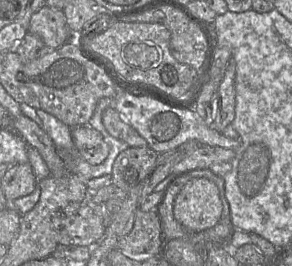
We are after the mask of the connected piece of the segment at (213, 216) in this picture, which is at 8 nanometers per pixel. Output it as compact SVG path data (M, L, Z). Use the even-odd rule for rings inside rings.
M205 177L189 180L181 188L173 204L174 218L190 233L212 228L219 221L221 213L219 189Z

